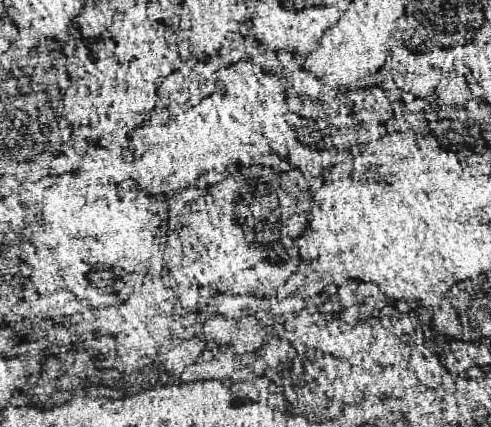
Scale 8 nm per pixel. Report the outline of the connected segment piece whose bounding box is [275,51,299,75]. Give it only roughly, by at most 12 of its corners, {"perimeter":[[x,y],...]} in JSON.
{"perimeter":[[277,51],[281,67],[291,75],[299,69],[297,61],[287,51]]}

